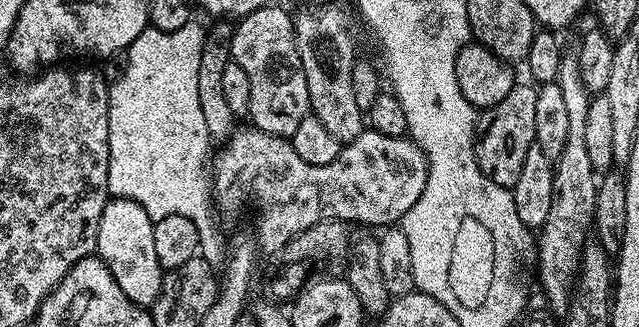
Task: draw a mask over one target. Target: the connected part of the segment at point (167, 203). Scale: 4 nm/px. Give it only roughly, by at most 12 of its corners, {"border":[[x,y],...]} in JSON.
{"border":[[148,26],[109,85],[111,197],[192,218],[218,270],[207,29]]}

